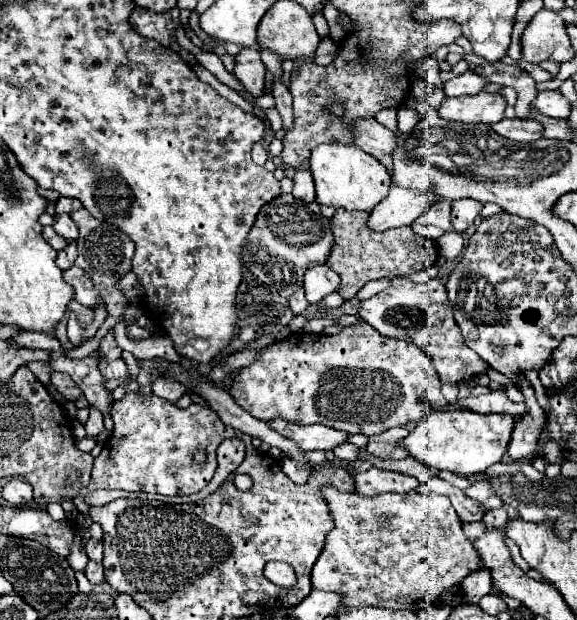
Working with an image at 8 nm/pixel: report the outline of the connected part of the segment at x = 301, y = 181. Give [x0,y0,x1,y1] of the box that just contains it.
[293,169,315,203]

